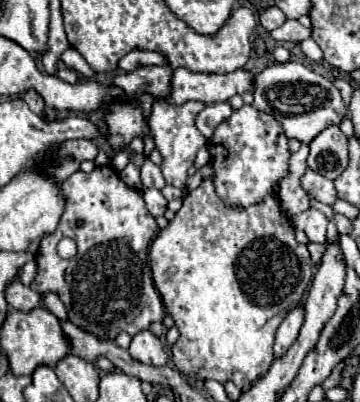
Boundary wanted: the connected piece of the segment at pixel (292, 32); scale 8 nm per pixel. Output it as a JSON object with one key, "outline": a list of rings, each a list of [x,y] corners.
{"outline":[[[286,21],[282,27],[270,31],[270,37],[276,39],[276,41],[294,41],[294,43],[300,43],[300,41],[308,39],[310,33],[312,33],[312,29],[302,27],[298,21]]]}

